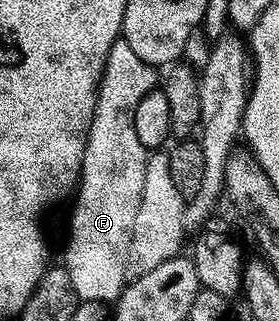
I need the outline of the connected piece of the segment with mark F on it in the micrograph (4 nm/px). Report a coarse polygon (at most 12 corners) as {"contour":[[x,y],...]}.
{"contour":[[109,50],[62,267],[80,301],[129,283],[156,65]]}

